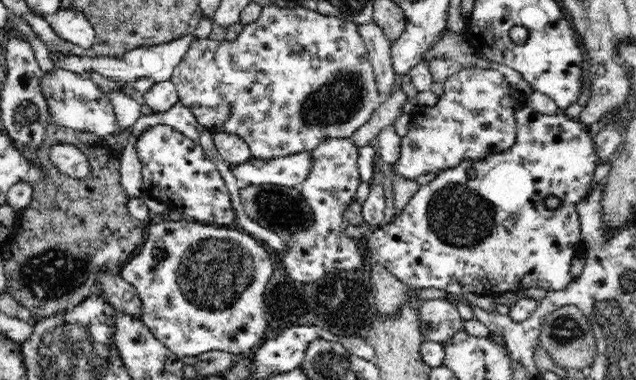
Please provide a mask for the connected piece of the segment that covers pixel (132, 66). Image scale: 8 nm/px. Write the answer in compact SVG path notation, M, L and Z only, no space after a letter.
M192 33L184 35L180 39L168 43L161 43L150 47L137 47L132 51L128 51L121 58L113 58L110 56L78 56L72 54L64 54L62 52L52 52L51 55L56 56L56 64L62 68L68 68L70 71L77 72L78 75L88 79L90 73L99 73L112 81L120 83L135 82L142 77L152 77L155 83L171 81L171 75L174 68L182 61L184 54L188 51L190 44L195 40Z

